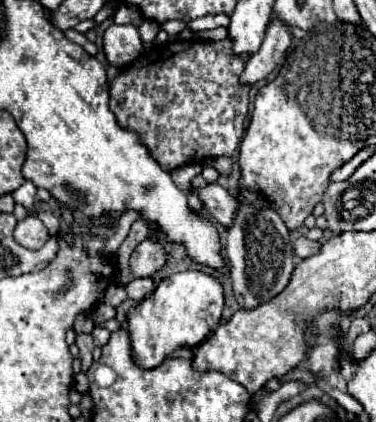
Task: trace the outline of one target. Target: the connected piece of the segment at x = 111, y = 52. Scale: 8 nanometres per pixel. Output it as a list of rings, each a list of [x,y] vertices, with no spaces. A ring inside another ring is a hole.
[[[112,24],[104,32],[104,54],[110,64],[114,66],[130,64],[134,62],[134,58],[138,58],[140,52],[142,52],[142,38],[138,26]]]

